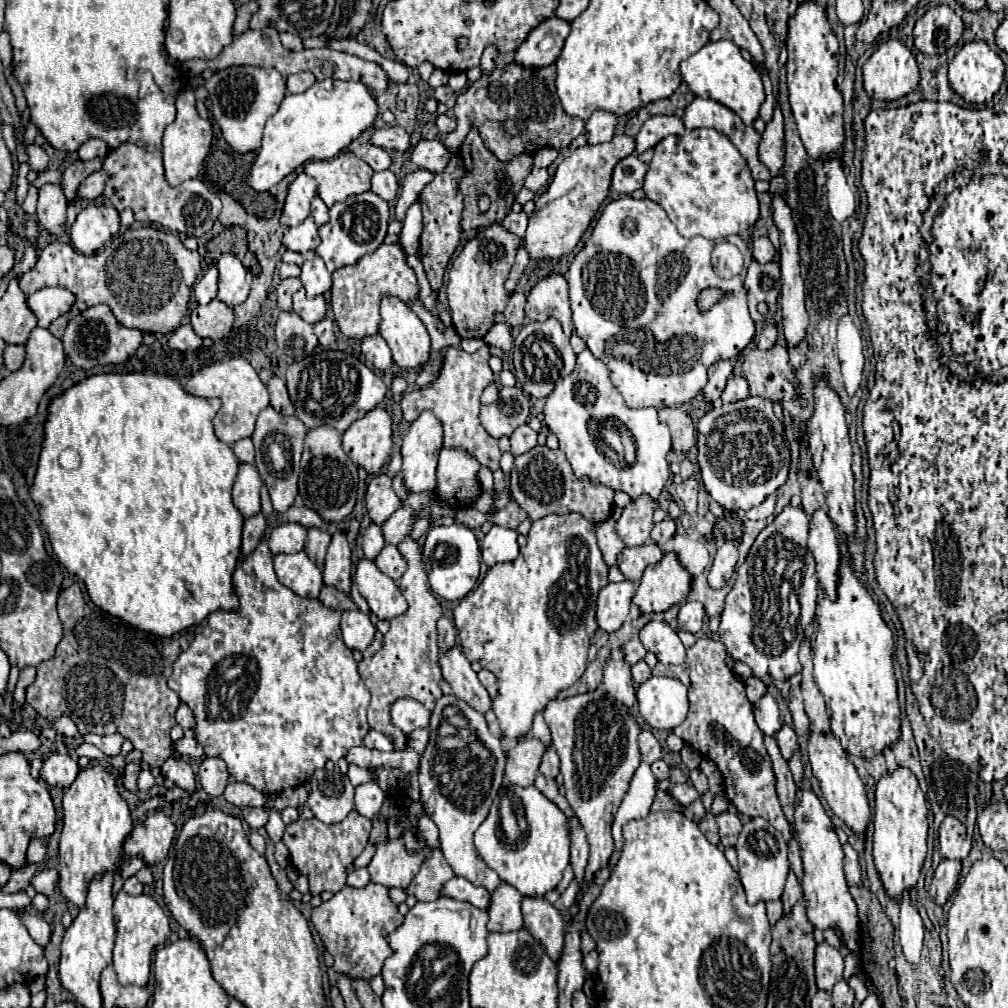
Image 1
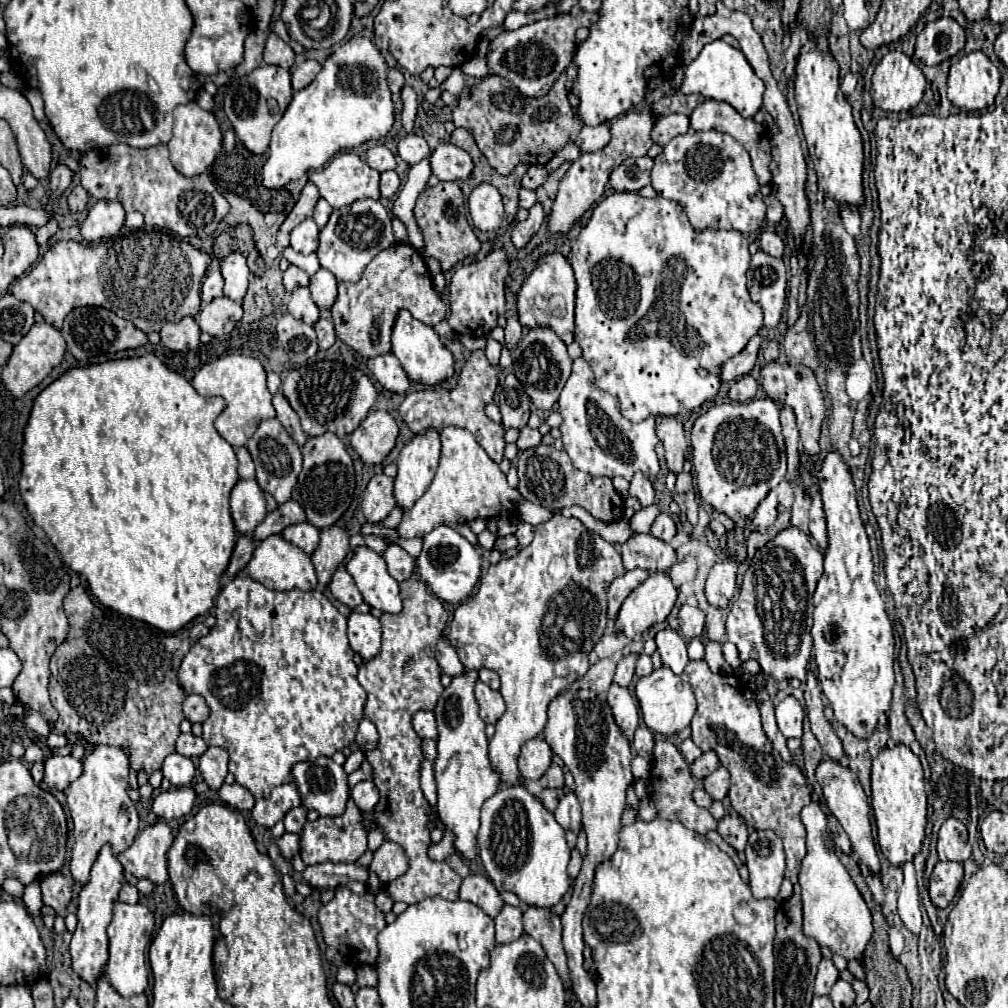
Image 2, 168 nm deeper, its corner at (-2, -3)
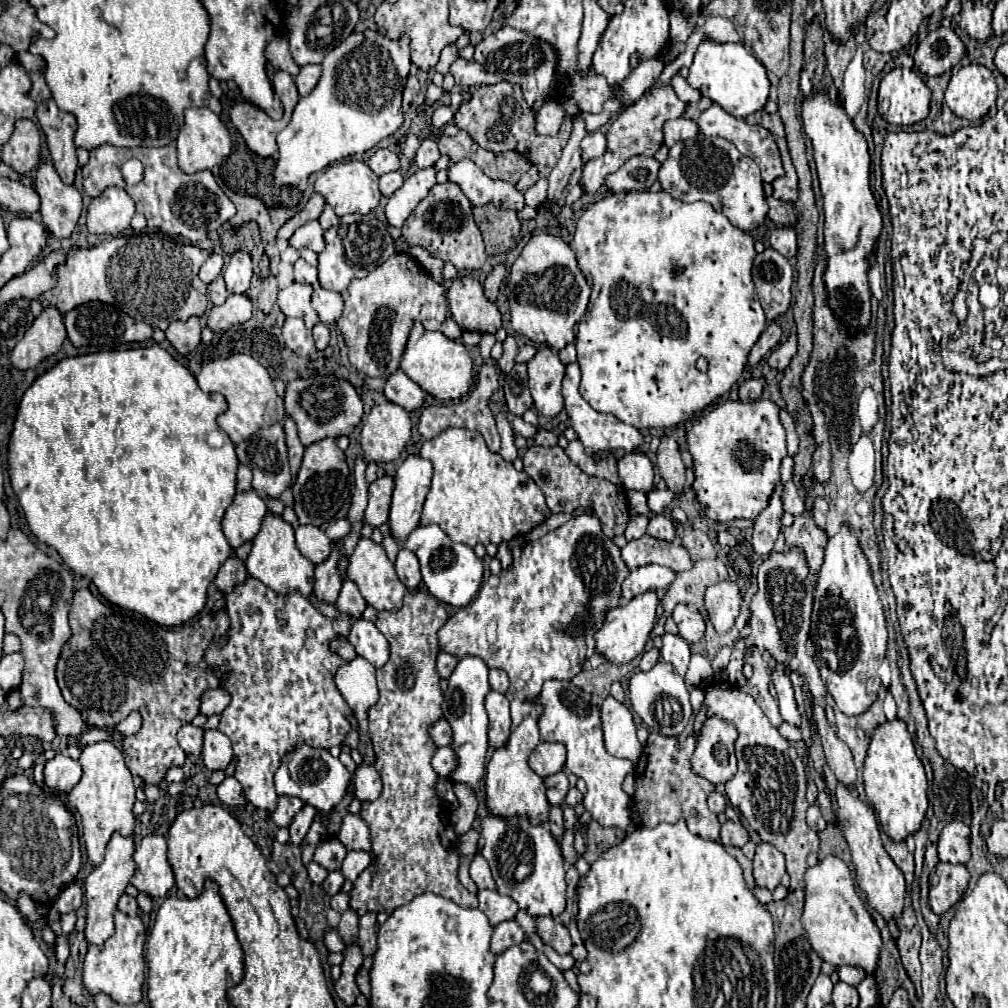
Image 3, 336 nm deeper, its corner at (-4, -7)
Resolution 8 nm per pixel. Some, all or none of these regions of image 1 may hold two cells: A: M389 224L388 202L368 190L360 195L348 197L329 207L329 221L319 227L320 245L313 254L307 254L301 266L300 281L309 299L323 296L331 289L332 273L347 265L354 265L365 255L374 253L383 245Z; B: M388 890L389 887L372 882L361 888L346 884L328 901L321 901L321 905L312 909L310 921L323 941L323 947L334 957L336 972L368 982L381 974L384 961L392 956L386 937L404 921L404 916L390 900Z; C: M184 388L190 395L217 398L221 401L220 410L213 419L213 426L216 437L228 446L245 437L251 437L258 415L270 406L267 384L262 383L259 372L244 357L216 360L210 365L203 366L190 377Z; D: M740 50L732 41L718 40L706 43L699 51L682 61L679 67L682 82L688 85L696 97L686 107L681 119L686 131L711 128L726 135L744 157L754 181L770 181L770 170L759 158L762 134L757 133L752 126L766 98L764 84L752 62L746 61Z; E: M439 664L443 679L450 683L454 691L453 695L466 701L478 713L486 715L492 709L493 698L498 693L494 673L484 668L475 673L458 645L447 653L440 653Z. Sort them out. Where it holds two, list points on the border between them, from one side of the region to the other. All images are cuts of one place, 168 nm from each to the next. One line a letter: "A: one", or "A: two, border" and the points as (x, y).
A: two, border (314, 254), (323, 261), (331, 274)
B: one
C: one
D: two, border (696, 97), (711, 98), (725, 104), (746, 124), (751, 126)
E: two, border (477, 673), (477, 679), (492, 698)

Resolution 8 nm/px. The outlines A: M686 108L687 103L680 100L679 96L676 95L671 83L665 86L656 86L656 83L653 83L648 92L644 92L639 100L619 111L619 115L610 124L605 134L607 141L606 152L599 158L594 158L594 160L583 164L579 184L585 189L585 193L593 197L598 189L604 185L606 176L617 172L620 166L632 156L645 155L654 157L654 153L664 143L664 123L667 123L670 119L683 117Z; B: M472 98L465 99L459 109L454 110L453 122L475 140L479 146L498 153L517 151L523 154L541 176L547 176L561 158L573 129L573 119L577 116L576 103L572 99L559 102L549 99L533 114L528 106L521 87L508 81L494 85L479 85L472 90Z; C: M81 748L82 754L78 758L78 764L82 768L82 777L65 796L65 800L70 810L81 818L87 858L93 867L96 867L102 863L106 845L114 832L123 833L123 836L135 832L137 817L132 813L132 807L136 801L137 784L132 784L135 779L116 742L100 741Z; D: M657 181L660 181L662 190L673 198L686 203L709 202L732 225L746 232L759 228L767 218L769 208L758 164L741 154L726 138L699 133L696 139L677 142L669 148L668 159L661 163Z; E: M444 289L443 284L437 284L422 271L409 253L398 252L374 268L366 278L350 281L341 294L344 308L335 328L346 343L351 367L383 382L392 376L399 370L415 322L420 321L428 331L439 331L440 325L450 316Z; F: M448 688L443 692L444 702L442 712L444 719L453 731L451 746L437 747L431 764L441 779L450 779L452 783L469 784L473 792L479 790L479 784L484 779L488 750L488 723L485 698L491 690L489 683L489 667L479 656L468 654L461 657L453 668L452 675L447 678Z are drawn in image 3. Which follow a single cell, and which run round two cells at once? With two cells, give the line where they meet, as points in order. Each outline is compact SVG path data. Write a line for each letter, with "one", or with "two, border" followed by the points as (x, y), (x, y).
A: one
B: two, border (561, 102), (566, 115), (553, 135), (541, 135), (534, 130), (534, 114)
C: one
D: one
E: one
F: two, border (451, 746), (457, 757), (457, 765), (450, 778)

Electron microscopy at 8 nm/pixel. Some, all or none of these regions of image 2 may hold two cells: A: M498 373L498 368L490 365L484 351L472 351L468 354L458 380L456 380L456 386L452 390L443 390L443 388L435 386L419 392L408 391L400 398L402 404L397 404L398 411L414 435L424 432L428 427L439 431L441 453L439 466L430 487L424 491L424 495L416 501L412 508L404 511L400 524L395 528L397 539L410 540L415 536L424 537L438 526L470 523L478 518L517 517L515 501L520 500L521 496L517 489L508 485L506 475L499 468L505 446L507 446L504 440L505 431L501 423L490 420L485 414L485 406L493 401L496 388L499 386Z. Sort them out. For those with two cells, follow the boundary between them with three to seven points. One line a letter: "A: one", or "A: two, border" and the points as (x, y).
A: two, border (439, 431), (446, 426), (463, 427), (473, 435), (475, 441), (498, 465)

